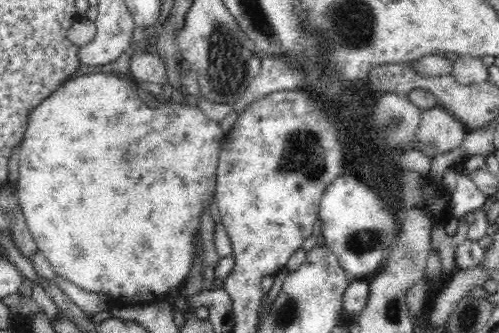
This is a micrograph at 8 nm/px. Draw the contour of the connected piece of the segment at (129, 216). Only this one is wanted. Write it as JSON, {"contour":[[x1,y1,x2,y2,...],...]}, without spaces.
{"contour":[[94,73,80,75,74,77,72,81,68,80,63,82,58,89,55,89,45,100,42,100,30,114,27,123,27,129,24,133,24,139,22,139,19,154,19,177,16,184,16,197,18,198,19,206,23,213,23,219,26,222,27,229,31,233,31,239,35,241,35,245,38,246,38,252,42,253,42,256,50,263,51,268,56,276,60,276,67,281,70,281,73,285,80,287,84,291,89,293,103,294,104,296,112,297,112,299,118,299,124,303,130,305,137,305,140,303,148,303,148,299,154,299,155,301,161,300,162,295,166,293,174,293,176,287,182,285,182,281,186,280,186,277,190,274,191,268,195,263,197,257,197,243,194,239,198,237,196,231,198,231,198,225,200,225,200,215,202,211,206,211,210,207,210,201,214,197,214,187,216,187,218,167,218,159,221,152,221,141,224,140,225,134,220,128,220,124,217,121,210,119,199,107,192,107,192,105,178,105,174,99,172,99,172,87,170,89,170,99,166,103,160,103,156,109,150,109,144,105,144,101,138,97,137,87,134,82,124,81,120,79,120,75,110,75,110,73]]}

